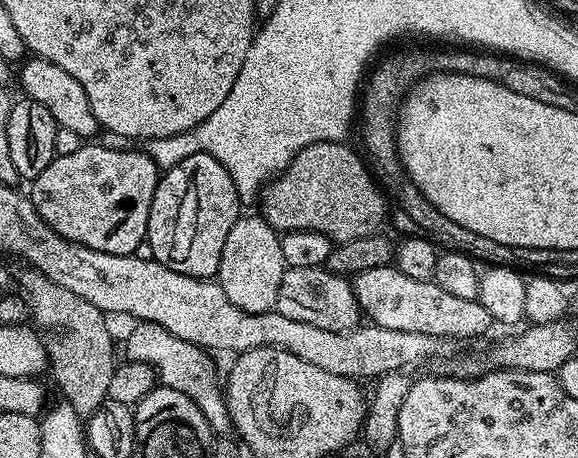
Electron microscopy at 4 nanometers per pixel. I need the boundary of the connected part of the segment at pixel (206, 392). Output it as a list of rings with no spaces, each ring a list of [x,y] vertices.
[[[152,321],[138,322],[133,327],[125,343],[126,360],[143,362],[152,366],[160,384],[171,390],[181,391],[182,394],[189,396],[189,399],[193,399],[197,403],[198,409],[205,415],[213,433],[230,434],[233,429],[231,416],[221,386],[221,379],[217,377],[214,356],[208,350],[179,339],[165,331],[160,324]]]

